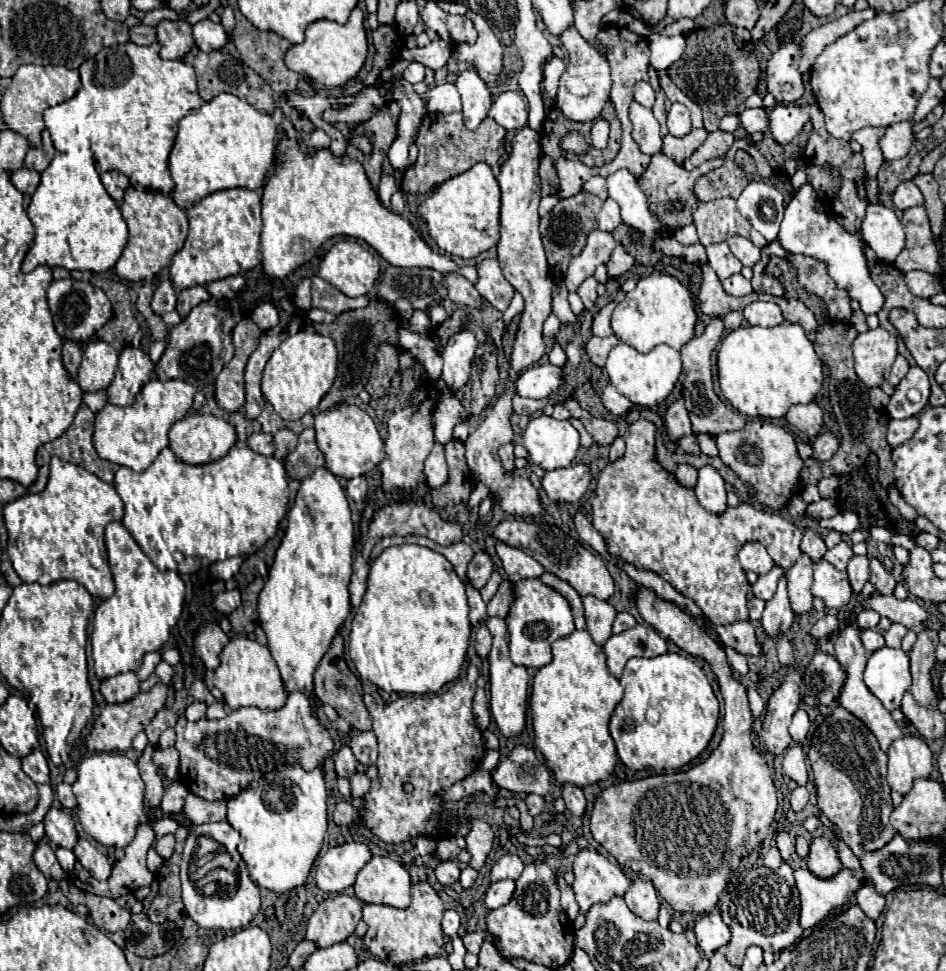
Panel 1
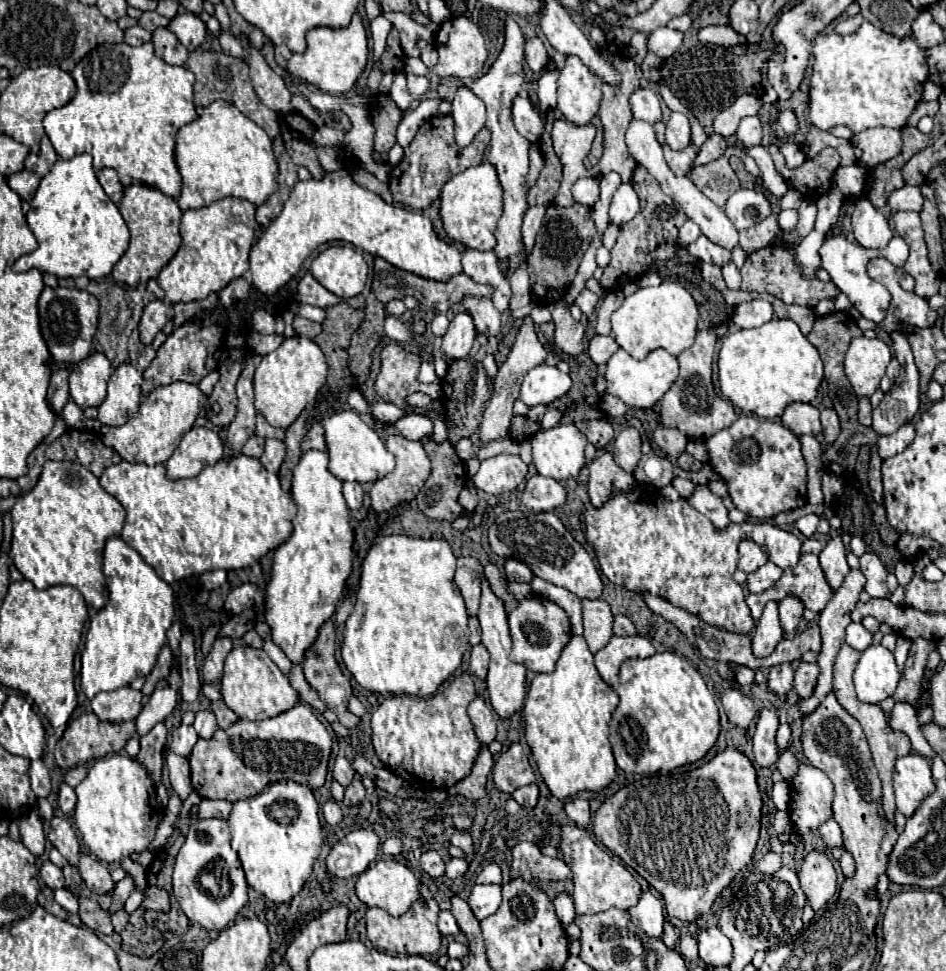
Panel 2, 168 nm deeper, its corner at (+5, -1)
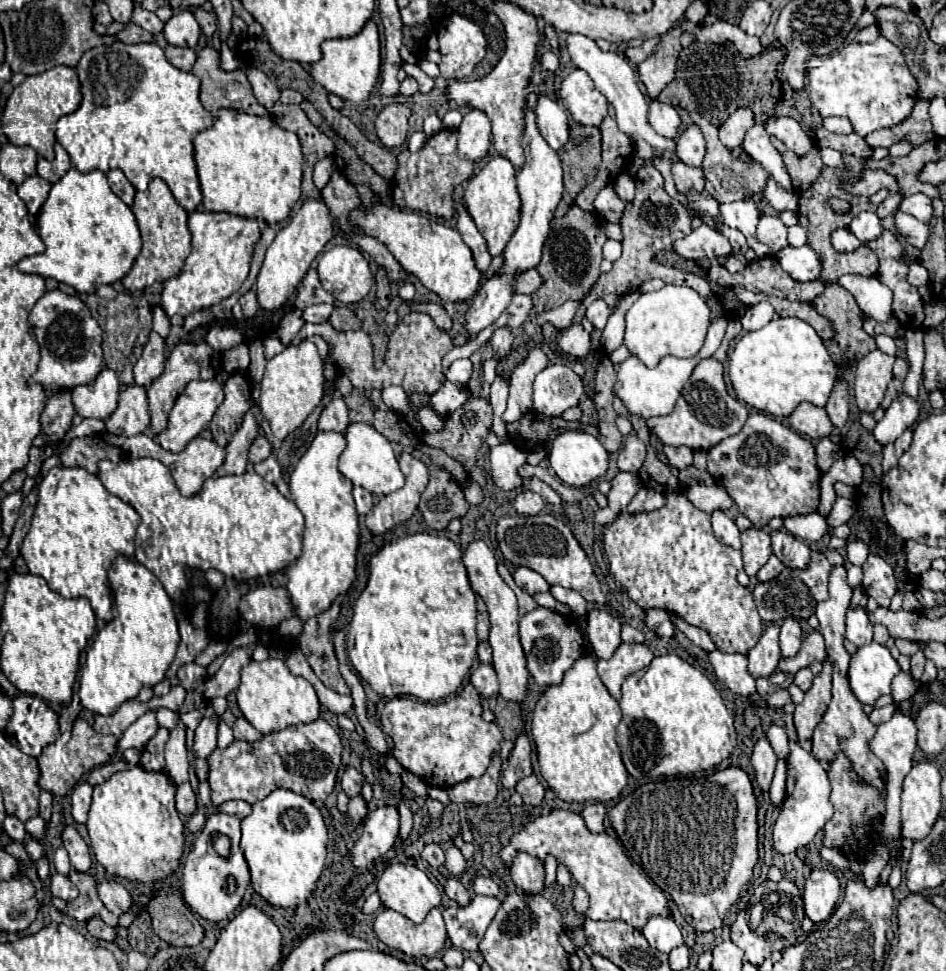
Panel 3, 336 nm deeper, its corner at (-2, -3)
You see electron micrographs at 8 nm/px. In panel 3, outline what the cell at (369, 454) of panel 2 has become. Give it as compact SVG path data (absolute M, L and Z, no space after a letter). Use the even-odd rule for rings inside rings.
M356 421L356 423L348 425L348 429L346 429L346 449L340 455L338 471L344 477L348 477L354 485L360 485L360 487L368 489L374 495L386 495L386 493L392 493L392 491L396 491L404 485L404 475L398 467L398 459L392 451L390 441L382 433L378 433L372 425L364 423L364 421Z

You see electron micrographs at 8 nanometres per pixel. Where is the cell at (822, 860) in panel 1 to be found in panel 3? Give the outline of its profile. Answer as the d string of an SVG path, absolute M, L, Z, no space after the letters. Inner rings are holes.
M812 869L810 877L806 879L802 899L804 899L804 913L816 925L824 923L840 897L840 881L836 873L830 869Z

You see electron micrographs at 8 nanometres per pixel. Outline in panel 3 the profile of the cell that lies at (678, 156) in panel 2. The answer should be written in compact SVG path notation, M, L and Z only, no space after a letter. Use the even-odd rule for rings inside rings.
M674 159L672 175L674 175L674 183L676 183L678 191L686 191L686 189L704 191L704 173L700 167L690 167L690 165Z

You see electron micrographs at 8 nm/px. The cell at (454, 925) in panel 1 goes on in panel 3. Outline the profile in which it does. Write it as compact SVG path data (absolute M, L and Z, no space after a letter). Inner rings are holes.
M476 895L468 907L449 907L443 910L447 936L456 949L476 951L482 941L484 931L492 923L496 911L500 909L498 897Z

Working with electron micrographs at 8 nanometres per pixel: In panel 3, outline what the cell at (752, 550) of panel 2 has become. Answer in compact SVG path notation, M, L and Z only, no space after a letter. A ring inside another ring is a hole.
M750 527L742 531L742 555L744 555L744 571L748 577L756 577L756 573L766 565L772 555L770 535L766 529Z

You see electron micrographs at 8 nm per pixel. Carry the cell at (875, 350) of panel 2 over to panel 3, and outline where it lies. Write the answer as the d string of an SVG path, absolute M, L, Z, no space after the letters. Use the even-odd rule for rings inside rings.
M874 349L866 353L856 365L856 381L854 381L854 395L860 411L874 413L880 405L884 391L892 379L892 365L896 357Z

